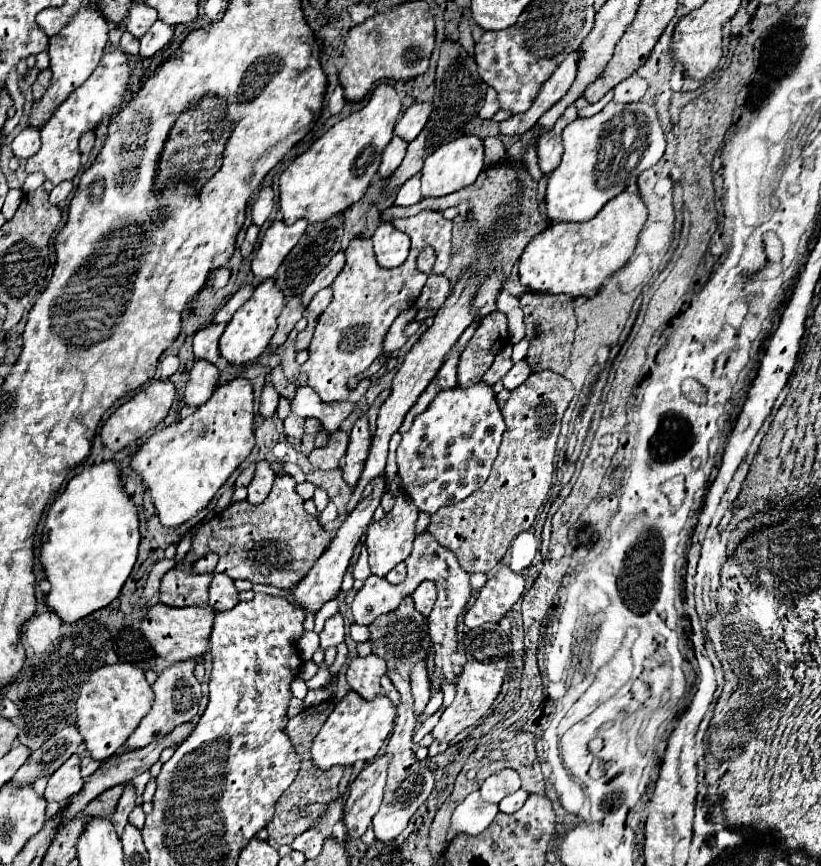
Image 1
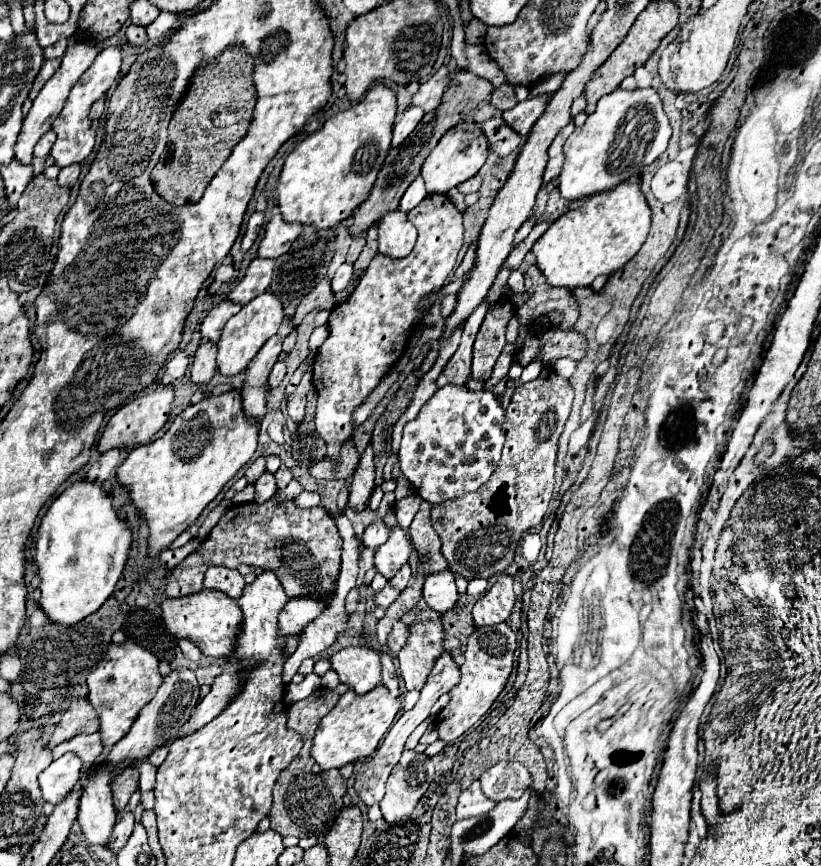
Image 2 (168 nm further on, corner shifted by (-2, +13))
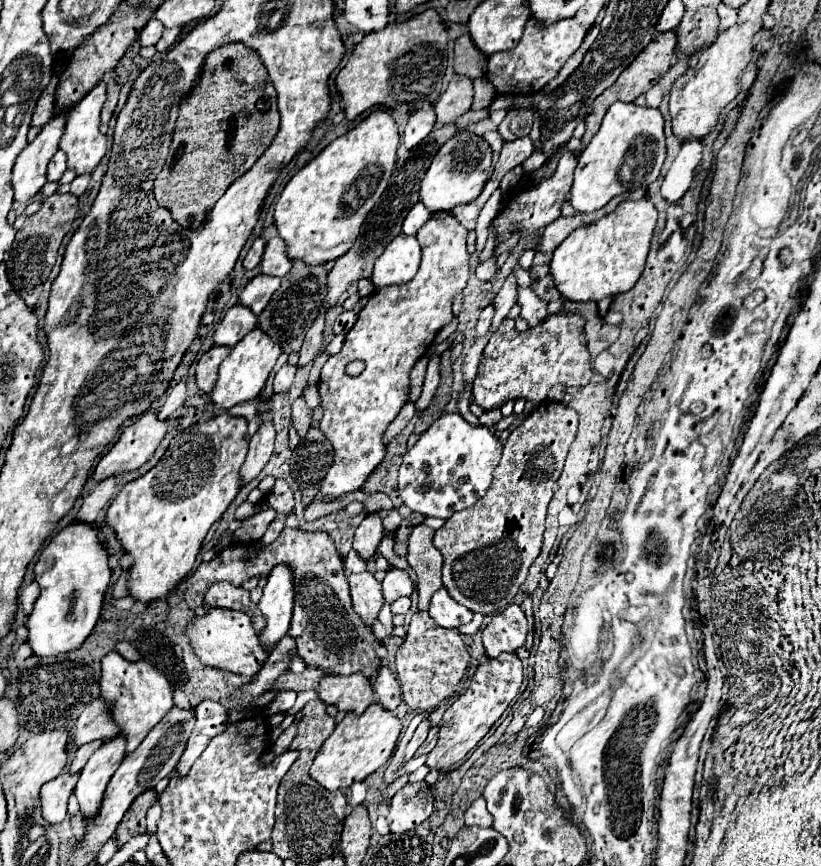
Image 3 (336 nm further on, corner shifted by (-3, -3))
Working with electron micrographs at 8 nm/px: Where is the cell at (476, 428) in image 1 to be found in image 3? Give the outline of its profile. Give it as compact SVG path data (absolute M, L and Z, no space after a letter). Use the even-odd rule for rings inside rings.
M443 414L403 456L399 468L399 496L413 512L451 518L451 514L473 506L487 492L501 450L501 442L493 430L485 426L475 428L459 414Z

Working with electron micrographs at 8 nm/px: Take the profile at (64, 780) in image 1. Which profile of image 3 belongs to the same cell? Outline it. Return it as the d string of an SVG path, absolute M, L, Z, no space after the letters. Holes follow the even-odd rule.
M63 772L51 782L41 786L41 814L49 824L63 822L67 816L67 800L73 794L77 776Z

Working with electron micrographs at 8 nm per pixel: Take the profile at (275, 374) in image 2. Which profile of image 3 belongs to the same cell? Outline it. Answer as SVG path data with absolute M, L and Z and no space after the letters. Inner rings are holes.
M283 364L279 370L277 370L277 374L275 374L275 392L287 392L289 390L289 386L293 384L293 378L295 378L295 366L291 366L291 364Z

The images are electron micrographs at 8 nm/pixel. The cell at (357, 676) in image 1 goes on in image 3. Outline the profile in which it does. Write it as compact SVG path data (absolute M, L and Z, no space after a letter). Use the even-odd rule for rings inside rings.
M323 676L317 688L321 702L337 706L341 712L363 714L373 702L373 686L365 676Z

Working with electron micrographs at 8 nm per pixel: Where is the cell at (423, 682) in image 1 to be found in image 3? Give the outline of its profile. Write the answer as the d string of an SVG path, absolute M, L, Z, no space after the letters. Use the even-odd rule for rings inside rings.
M415 612L405 642L397 648L397 678L403 688L403 700L409 708L431 712L443 700L453 696L469 668L469 652L455 630L437 628L427 612Z

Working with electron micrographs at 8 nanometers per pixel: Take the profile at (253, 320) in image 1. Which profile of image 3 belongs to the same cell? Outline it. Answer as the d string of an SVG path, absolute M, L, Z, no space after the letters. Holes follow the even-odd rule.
M259 328L249 332L239 344L235 344L231 348L231 354L221 362L217 384L211 390L213 404L229 410L235 404L241 404L241 402L247 402L247 400L255 400L261 394L261 390L265 388L267 376L273 370L279 354L281 354L281 346L277 346L273 340L269 340L269 336L265 336Z

